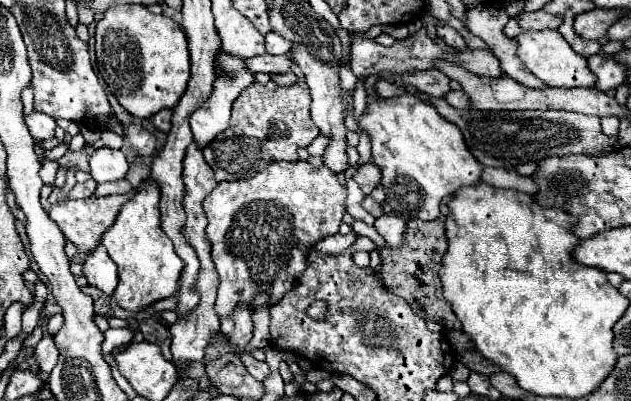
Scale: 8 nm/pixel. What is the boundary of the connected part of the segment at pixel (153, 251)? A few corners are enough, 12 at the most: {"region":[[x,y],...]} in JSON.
{"region":[[154,180],[122,206],[102,246],[112,296],[132,314],[180,288],[184,262],[160,228]]}

